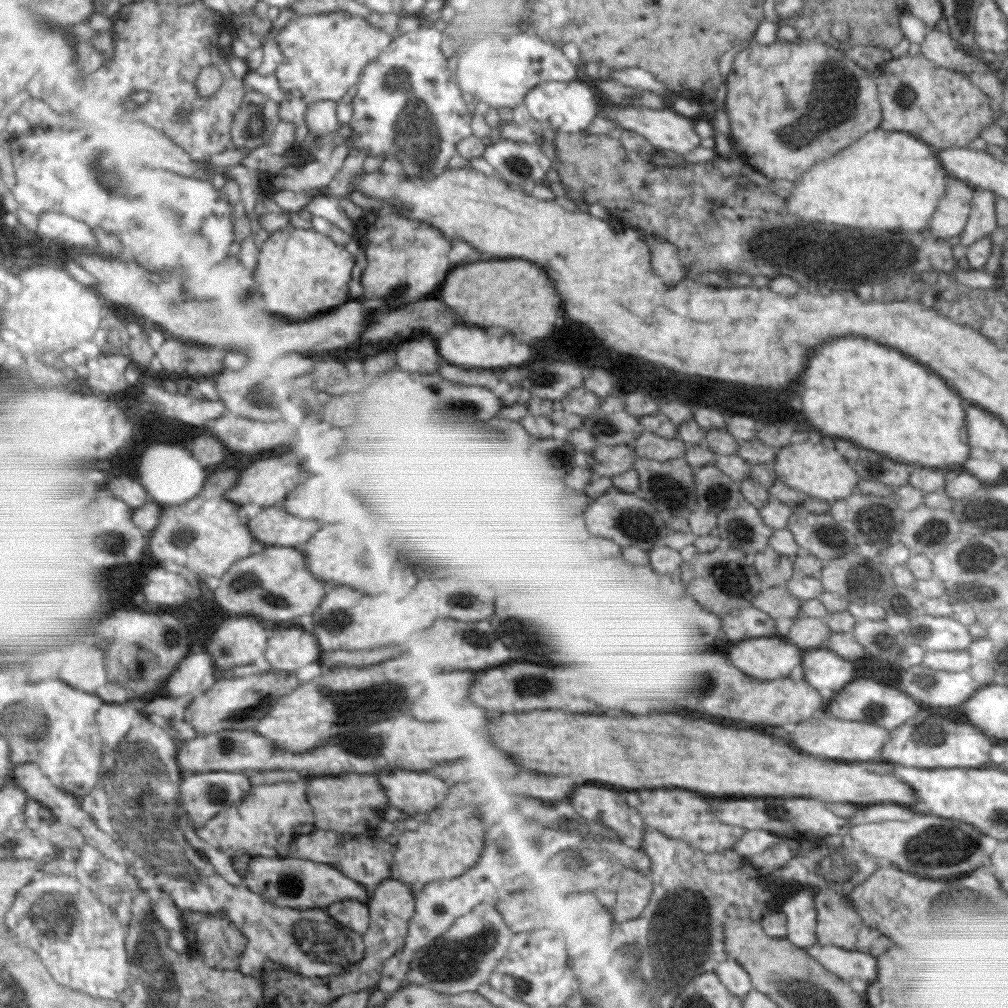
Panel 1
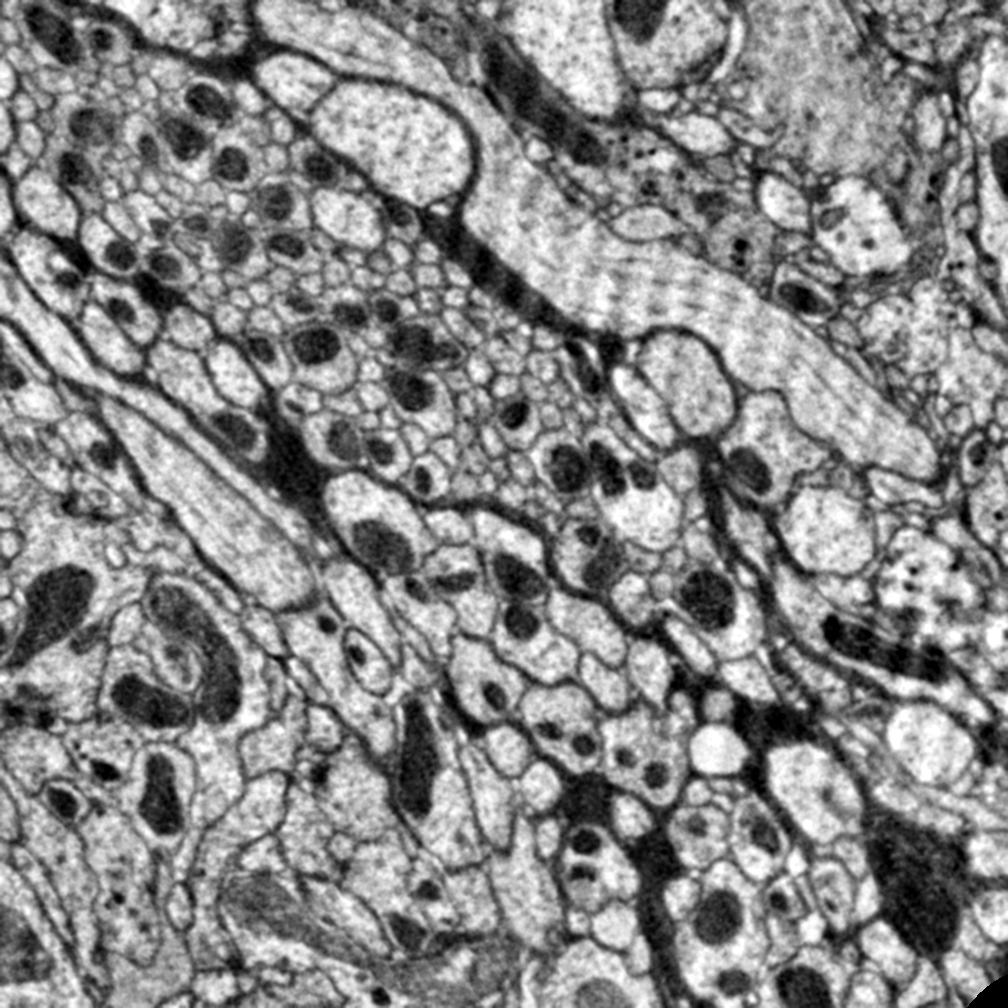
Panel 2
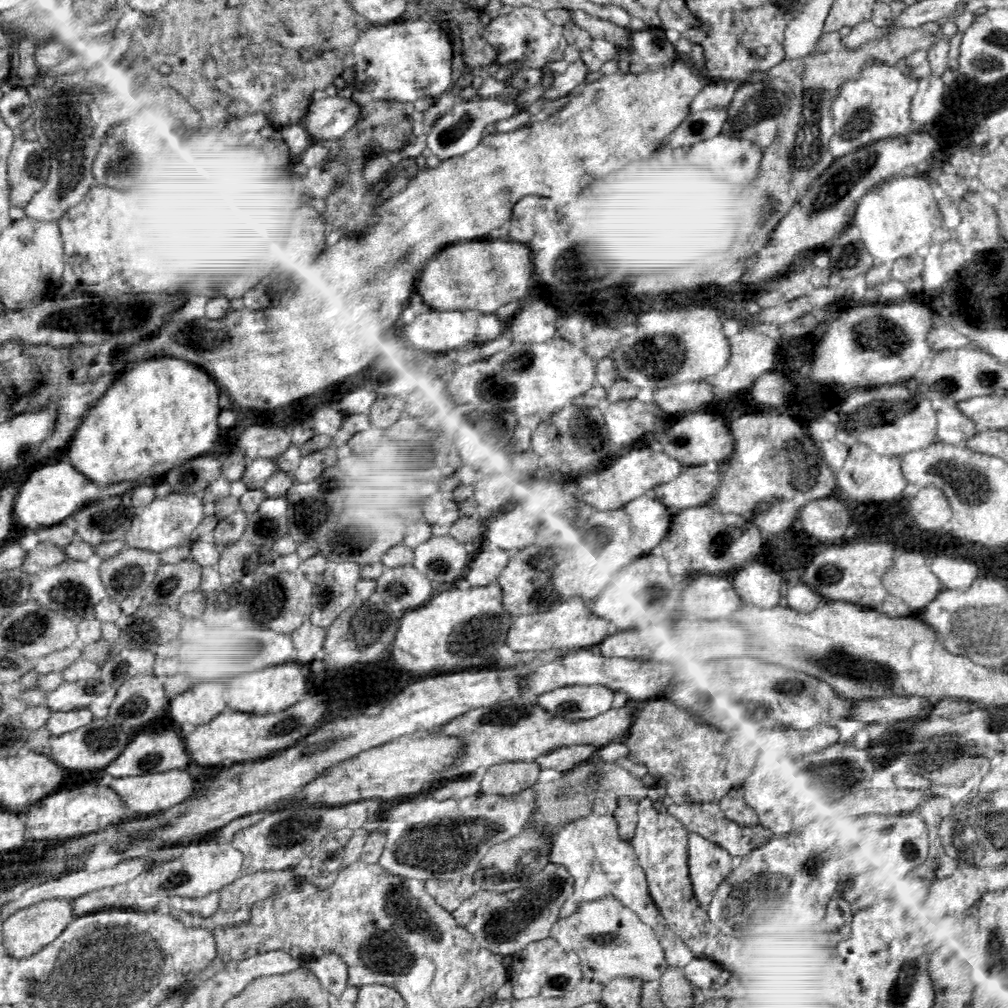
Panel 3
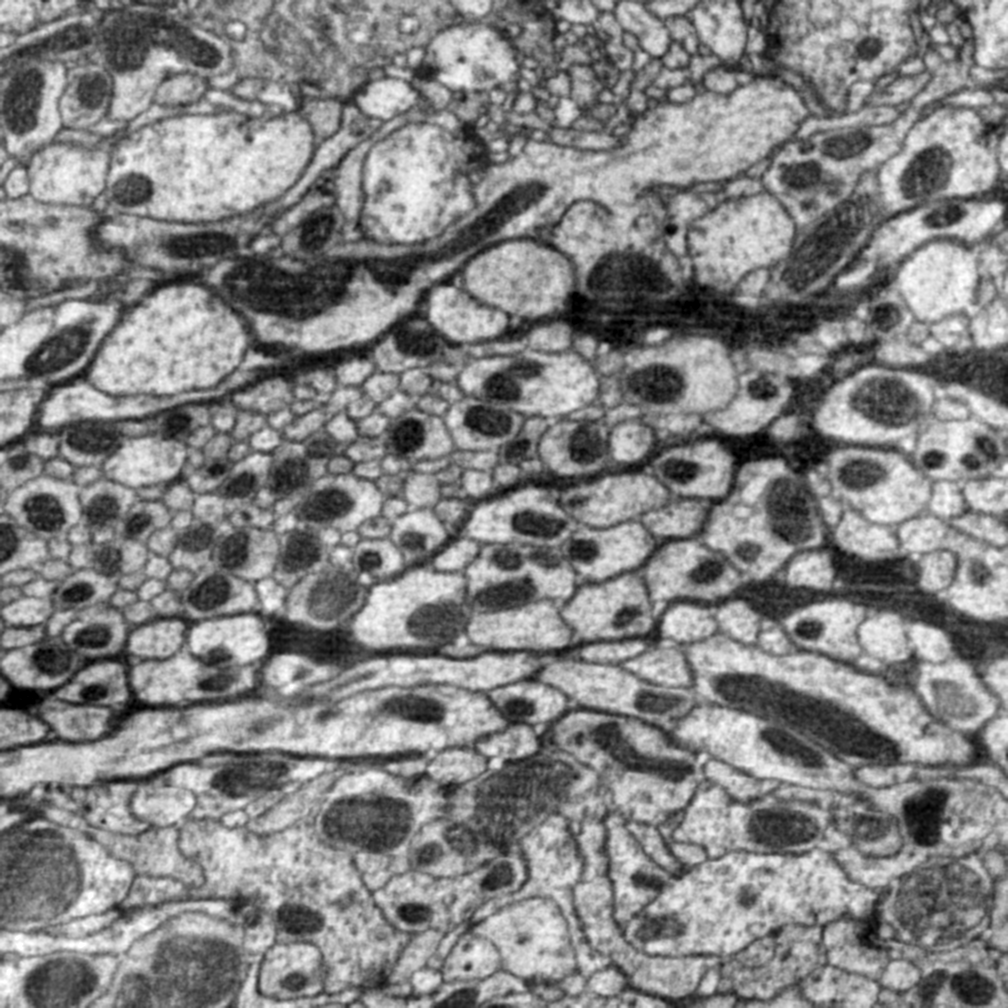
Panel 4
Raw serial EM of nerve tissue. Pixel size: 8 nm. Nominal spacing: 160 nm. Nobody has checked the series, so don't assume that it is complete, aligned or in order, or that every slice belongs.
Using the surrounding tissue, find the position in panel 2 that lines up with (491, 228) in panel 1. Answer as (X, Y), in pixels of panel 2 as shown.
(742, 350)

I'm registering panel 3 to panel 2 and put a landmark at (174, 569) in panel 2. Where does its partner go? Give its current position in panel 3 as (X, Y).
(418, 833)

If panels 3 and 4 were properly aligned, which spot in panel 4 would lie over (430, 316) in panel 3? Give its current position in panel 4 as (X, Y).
(466, 312)

